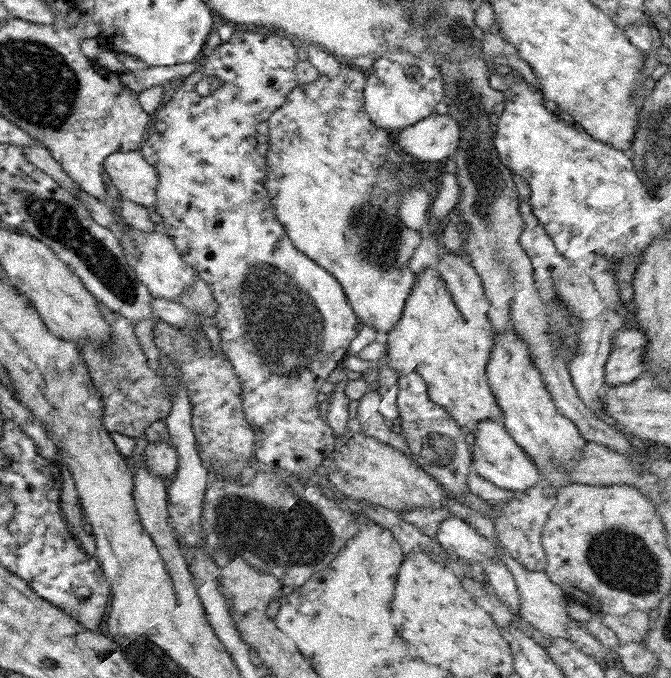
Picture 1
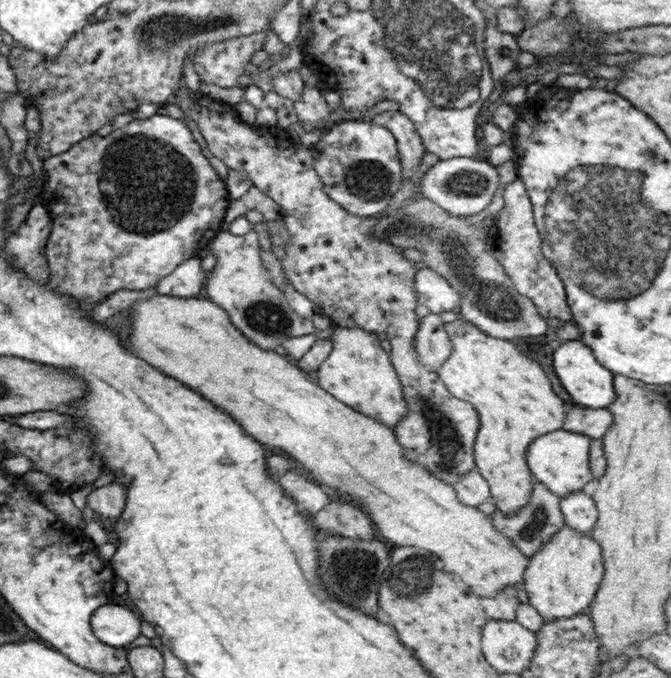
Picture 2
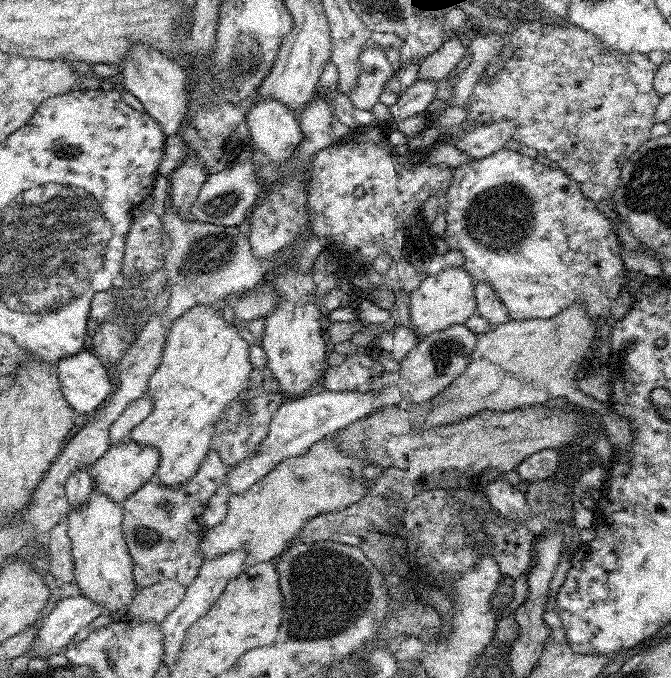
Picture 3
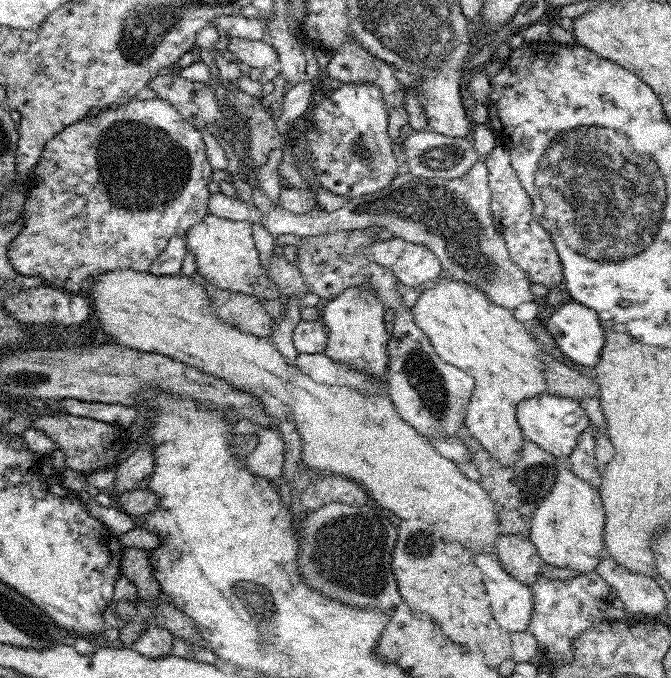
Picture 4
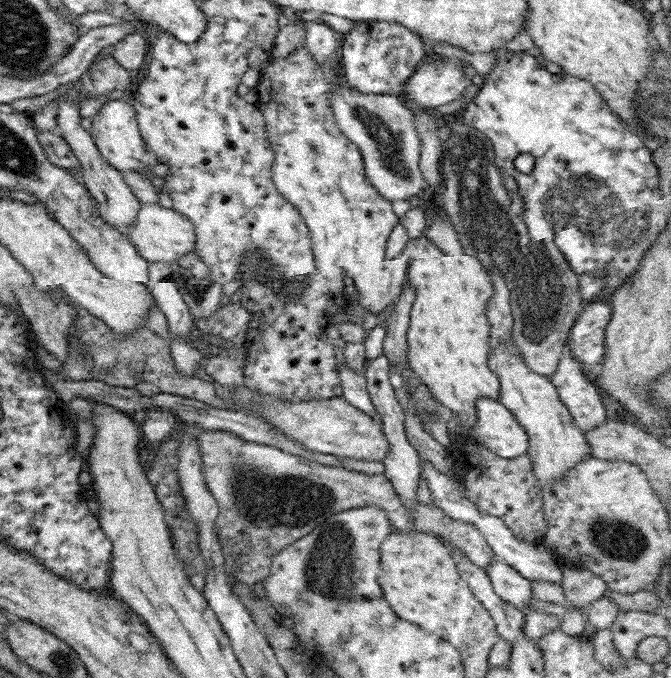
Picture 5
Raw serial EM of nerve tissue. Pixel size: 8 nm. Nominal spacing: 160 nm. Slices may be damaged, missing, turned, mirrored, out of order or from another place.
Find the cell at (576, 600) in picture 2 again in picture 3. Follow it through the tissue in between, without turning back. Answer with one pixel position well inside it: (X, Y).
(103, 572)

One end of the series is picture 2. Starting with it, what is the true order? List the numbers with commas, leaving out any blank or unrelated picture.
2, 4, 3, 5, 1

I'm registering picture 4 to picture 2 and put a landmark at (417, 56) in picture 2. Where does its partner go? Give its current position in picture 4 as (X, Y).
(404, 30)

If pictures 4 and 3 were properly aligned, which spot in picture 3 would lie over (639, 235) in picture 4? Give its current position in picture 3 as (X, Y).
(10, 297)

